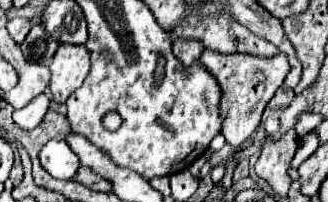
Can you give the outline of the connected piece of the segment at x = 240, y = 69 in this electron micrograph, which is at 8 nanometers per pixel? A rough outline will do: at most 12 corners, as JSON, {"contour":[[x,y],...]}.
{"contour":[[204,50],[222,134],[240,146],[290,72],[274,58]]}

